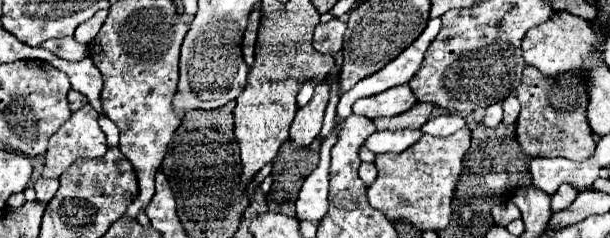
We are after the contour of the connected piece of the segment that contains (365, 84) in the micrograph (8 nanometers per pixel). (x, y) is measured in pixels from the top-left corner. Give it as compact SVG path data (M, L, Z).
M431 19L429 21L429 25L427 25L427 29L413 41L413 45L409 47L409 49L405 49L399 57L395 57L395 61L391 61L389 65L385 65L383 69L379 69L379 73L373 73L373 75L369 75L369 77L365 77L363 81L359 81L355 87L351 87L347 93L343 93L341 95L341 101L339 101L339 105L337 105L337 119L335 119L335 127L333 127L333 131L331 131L331 135L321 143L321 157L325 157L325 159L329 159L329 155L331 155L331 147L337 143L337 137L339 137L339 125L341 125L341 121L345 119L345 117L349 117L351 115L351 105L359 99L359 97L371 97L371 95L377 95L377 93L381 93L381 91L387 91L387 89L391 89L391 87L397 87L397 85L403 85L403 83L409 83L409 79L417 73L417 69L421 67L421 61L423 61L423 53L427 51L427 47L429 47L429 43L437 37L437 33L441 31L441 19Z

